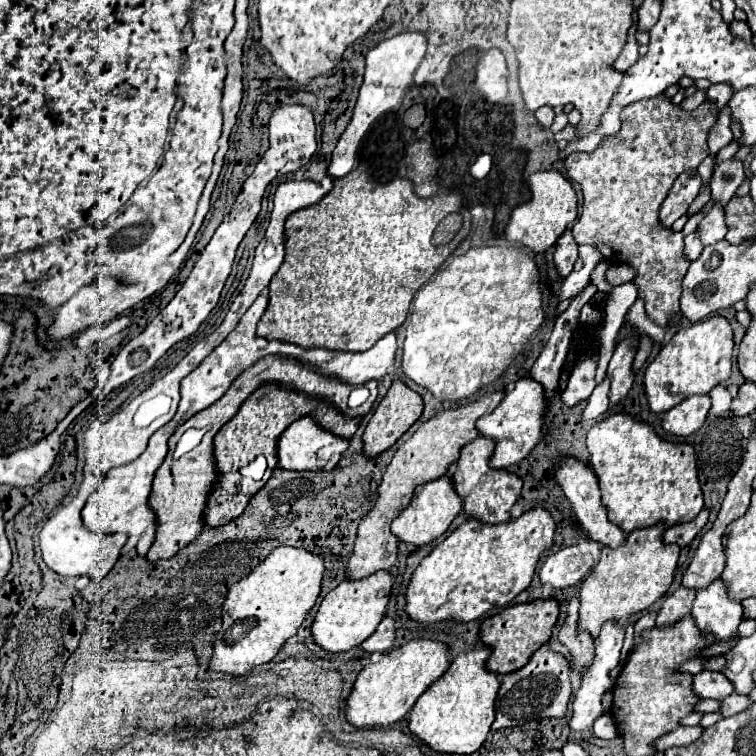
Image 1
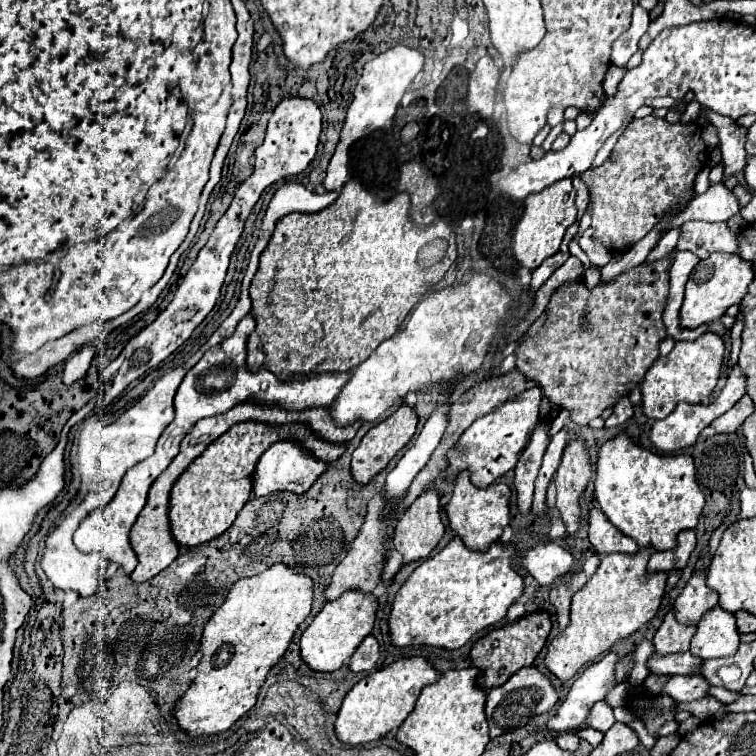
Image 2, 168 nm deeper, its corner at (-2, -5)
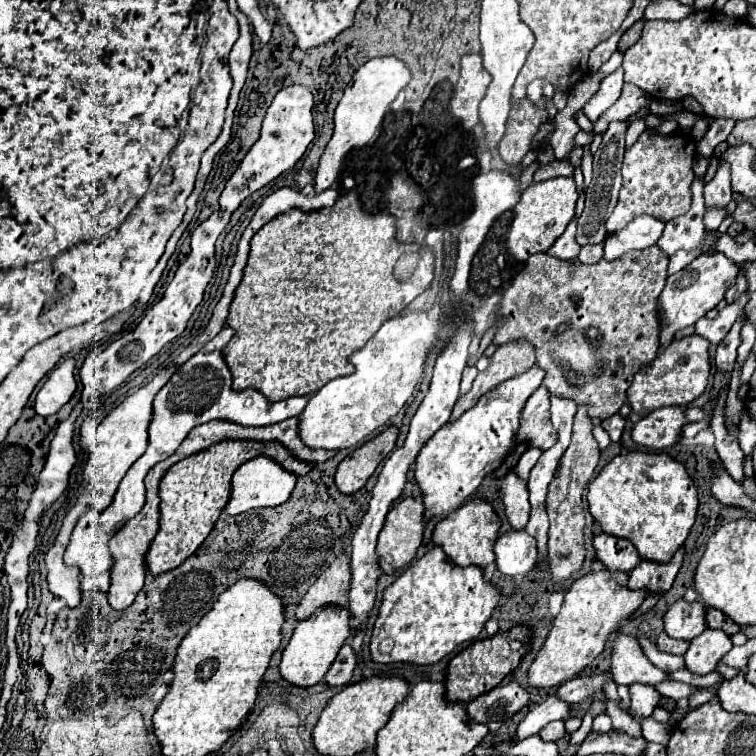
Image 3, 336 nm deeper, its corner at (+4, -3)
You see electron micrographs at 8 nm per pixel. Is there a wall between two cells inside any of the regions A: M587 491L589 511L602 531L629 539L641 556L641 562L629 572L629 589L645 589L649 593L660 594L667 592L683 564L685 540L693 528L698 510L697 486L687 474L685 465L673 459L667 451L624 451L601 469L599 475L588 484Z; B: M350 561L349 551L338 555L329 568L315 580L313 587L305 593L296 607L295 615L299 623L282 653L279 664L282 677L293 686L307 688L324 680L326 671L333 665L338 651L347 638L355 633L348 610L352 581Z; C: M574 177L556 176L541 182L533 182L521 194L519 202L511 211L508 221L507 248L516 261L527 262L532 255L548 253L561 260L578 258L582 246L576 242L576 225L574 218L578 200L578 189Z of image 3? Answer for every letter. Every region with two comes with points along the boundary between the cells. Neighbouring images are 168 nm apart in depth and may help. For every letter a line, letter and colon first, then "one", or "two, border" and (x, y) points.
A: two, border (683, 546), (665, 562), (658, 562), (646, 557), (642, 559)
B: two, border (347, 607), (325, 604), (299, 620)
C: two, border (573, 217), (560, 235), (546, 252)

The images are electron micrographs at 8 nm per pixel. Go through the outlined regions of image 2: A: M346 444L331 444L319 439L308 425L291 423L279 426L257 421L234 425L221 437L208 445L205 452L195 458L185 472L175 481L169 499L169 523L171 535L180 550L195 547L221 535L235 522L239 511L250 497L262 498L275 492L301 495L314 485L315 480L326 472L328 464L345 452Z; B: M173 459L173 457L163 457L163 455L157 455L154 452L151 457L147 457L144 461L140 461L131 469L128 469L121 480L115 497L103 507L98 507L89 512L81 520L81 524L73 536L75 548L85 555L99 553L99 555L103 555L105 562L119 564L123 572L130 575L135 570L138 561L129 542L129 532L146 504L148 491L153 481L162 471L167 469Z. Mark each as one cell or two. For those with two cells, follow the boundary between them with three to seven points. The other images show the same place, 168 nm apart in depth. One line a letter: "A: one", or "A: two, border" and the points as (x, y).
A: two, border (328, 463), (317, 460), (292, 440), (277, 440), (262, 453), (251, 473), (252, 496)
B: one

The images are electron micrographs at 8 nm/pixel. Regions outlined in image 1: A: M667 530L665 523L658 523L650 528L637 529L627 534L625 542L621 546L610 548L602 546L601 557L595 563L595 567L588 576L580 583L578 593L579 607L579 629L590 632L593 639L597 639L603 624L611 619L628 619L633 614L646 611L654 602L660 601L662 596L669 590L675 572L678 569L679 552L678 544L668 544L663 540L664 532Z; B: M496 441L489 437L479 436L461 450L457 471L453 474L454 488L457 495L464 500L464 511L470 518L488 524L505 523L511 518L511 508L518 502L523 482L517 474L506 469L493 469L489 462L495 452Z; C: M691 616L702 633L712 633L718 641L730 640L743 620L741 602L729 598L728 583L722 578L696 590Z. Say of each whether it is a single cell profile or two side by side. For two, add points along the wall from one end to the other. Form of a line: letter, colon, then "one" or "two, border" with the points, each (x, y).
A: one
B: one
C: one

